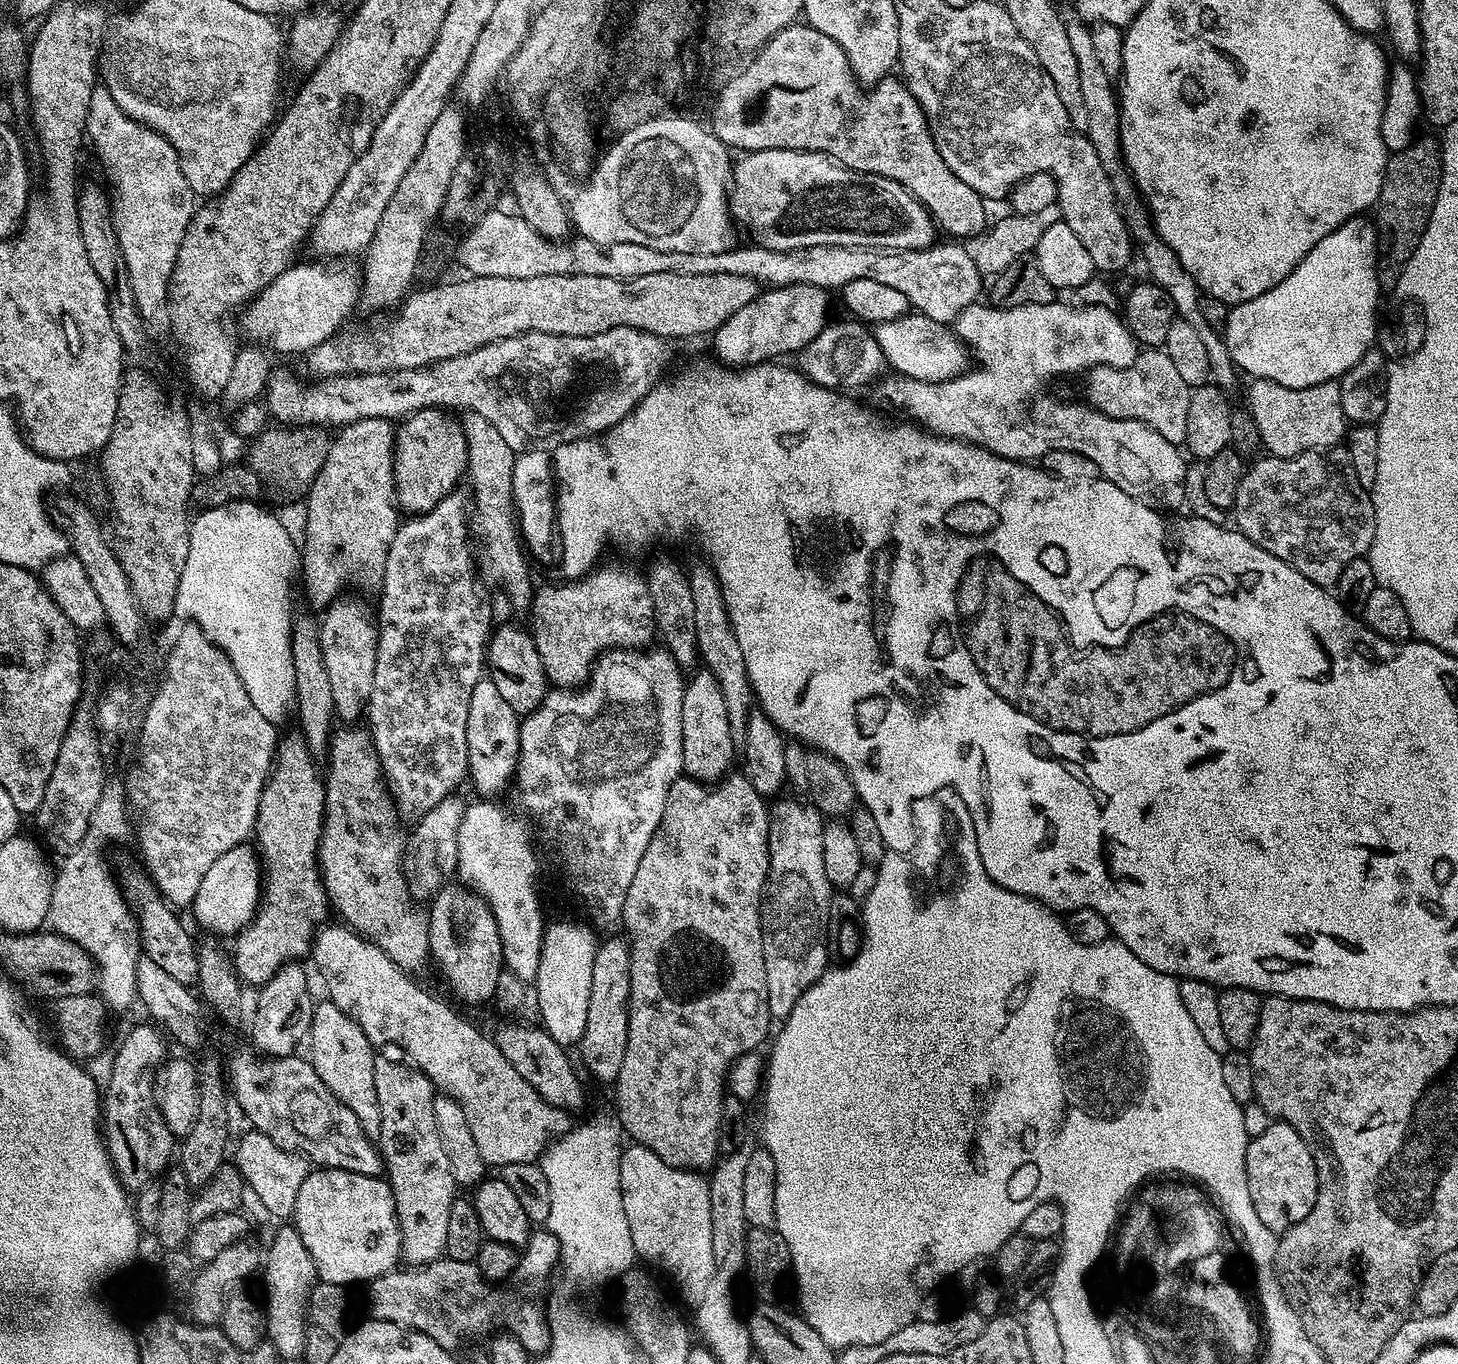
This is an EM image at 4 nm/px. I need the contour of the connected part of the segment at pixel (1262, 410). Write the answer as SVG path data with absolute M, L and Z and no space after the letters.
M1269 380L1251 381L1248 388L1248 408L1252 411L1251 423L1256 426L1263 451L1274 456L1300 456L1304 452L1332 450L1346 436L1346 421L1340 386L1336 380L1327 380L1318 386L1291 388L1278 386Z

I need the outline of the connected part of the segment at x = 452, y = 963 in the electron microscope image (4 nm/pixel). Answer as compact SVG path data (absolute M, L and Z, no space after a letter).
M464 886L460 888L448 888L435 893L436 901L428 915L428 951L431 959L436 959L440 972L444 975L446 983L452 987L452 992L464 1004L484 1004L493 999L498 986L500 973L505 971L504 942L500 938L498 922L492 909L488 907L487 900L479 892L472 891Z

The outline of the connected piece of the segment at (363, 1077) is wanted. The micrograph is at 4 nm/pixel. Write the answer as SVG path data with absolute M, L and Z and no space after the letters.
M317 1003L313 1007L310 1039L310 1059L318 1078L332 1091L333 1096L360 1124L360 1131L369 1138L379 1137L380 1107L374 1090L374 1066L378 1059L374 1045L367 1040L363 1030L334 1003Z

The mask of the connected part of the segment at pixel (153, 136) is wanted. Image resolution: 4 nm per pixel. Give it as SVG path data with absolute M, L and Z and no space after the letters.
M98 86L90 94L86 136L89 141L92 139L92 148L108 175L109 186L112 187L112 225L116 231L120 259L128 277L128 284L132 287L136 305L140 307L140 315L151 318L159 314L160 307L169 299L179 244L186 234L194 211L194 193L186 182L186 174L182 174L180 157L173 150L172 143L148 125L141 124L139 120L134 120L124 113L122 106L114 102L114 94L110 94L110 90L103 86Z

